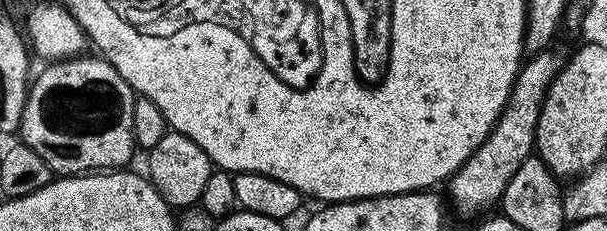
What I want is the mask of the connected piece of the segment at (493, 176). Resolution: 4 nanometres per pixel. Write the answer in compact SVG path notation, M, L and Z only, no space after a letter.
M548 47L545 49L542 49L540 53L533 53L530 54L524 60L523 64L519 67L519 74L517 75L517 79L513 83L513 87L511 88L511 94L509 95L509 99L505 103L505 107L501 111L501 115L499 116L499 122L494 125L494 127L491 128L491 133L487 138L485 139L485 143L481 143L481 147L477 147L477 151L473 151L473 155L469 155L469 159L466 163L464 163L461 168L458 169L452 175L452 177L449 178L449 186L451 185L451 201L453 204L456 205L457 208L460 209L463 213L479 213L482 214L484 211L482 209L487 209L490 207L490 205L498 206L500 202L503 200L503 192L505 191L505 187L509 183L509 179L513 179L513 175L517 175L517 167L521 167L521 163L525 163L525 159L527 157L532 156L533 150L535 148L535 132L537 131L537 123L541 119L541 111L543 110L543 100L547 97L547 92L549 91L549 87L553 83L553 79L557 74L559 74L563 70L563 63L564 63L565 57L564 54L559 54L557 50L555 50L555 47Z

